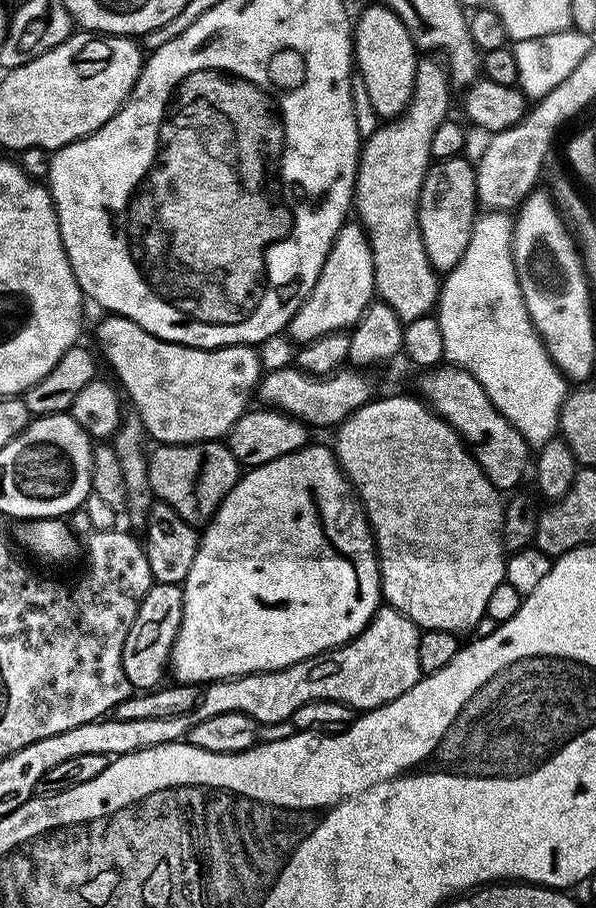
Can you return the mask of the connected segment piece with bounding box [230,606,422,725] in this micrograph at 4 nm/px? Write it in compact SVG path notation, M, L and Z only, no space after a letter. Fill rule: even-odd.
M391 606L381 607L376 617L366 626L366 630L356 640L335 648L332 652L326 652L323 656L315 656L306 662L298 662L289 668L283 668L277 672L259 672L253 676L237 676L231 681L232 704L231 711L241 712L248 716L249 721L261 724L277 724L291 720L292 716L301 710L302 706L318 703L320 701L332 701L341 704L345 709L357 708L357 713L373 712L375 708L386 706L402 694L414 690L414 686L422 679L422 673L418 666L418 642L422 635L422 629L410 618L406 618L397 608Z

